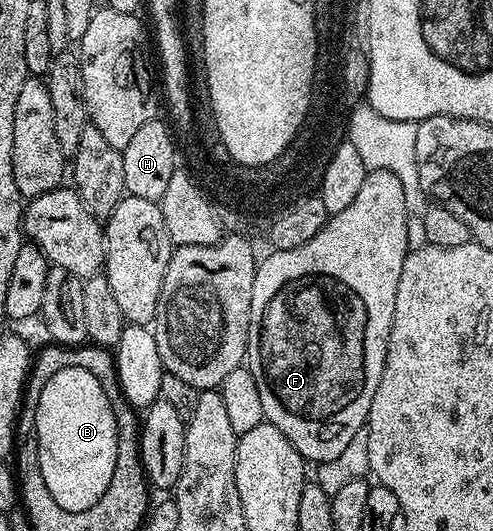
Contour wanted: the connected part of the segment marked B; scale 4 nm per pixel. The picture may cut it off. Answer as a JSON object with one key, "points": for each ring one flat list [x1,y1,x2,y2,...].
{"points":[[81,366,57,370,57,374,45,382,41,398,33,406,33,419,41,478,45,478,45,486,49,494,53,494,53,502,57,502,63,512,89,510,101,498,101,494,109,490,109,478,113,478,113,470,117,466,117,422,109,406,109,398,105,398,105,390,101,390,101,382,97,382,97,378,93,378,93,374]]}

